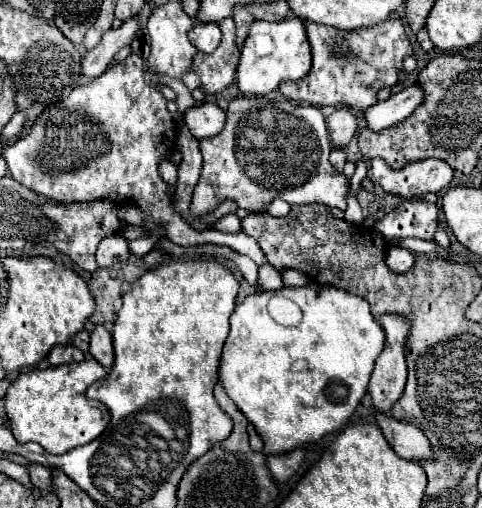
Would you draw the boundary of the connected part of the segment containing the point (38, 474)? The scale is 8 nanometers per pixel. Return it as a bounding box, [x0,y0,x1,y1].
[28,463,52,489]

